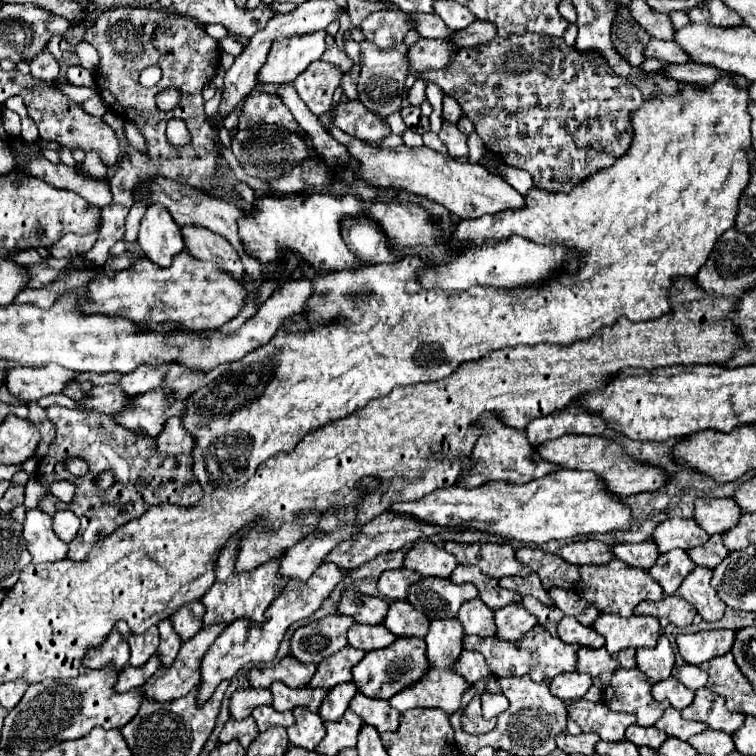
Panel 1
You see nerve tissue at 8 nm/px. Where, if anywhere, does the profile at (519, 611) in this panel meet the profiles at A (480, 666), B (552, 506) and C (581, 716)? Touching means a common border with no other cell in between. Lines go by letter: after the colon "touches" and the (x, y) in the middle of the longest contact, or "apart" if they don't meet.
A: apart
B: apart
C: apart

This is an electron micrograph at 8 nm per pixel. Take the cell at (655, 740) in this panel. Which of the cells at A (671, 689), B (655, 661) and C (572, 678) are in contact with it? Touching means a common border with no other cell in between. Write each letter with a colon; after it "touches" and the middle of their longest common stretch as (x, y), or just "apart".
A: apart
B: apart
C: apart

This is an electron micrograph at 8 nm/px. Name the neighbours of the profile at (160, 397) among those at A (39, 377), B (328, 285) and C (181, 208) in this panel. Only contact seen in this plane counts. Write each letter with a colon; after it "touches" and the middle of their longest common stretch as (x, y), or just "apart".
A: apart
B: touches (184, 409)
C: apart

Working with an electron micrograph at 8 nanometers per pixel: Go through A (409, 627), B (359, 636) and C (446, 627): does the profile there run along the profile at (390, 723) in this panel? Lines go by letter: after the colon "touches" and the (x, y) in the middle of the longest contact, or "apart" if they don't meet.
A: apart
B: apart
C: touches (393, 708)

